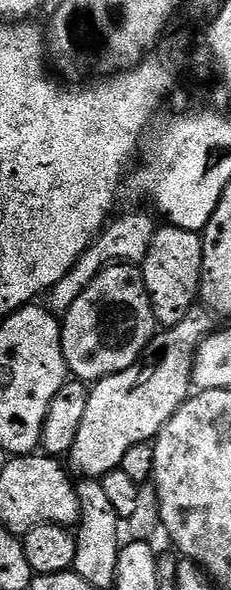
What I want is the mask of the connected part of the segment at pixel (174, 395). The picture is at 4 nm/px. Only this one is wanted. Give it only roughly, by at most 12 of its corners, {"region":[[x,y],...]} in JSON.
{"region":[[196,307],[132,367],[93,382],[68,454],[101,478],[192,393],[215,332]]}

